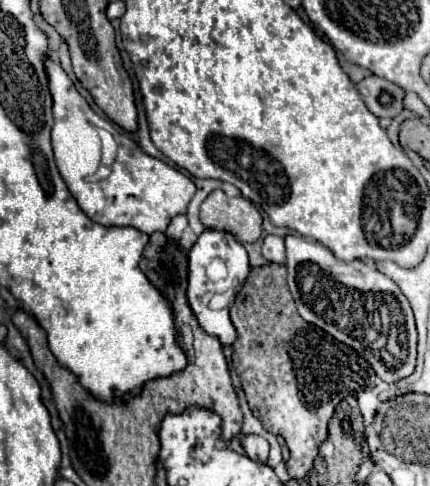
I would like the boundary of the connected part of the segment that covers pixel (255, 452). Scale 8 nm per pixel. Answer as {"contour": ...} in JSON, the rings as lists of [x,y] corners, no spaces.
{"contour":[[[243,435],[241,445],[245,449],[245,455],[257,463],[265,463],[269,455],[269,443],[259,435]]]}

